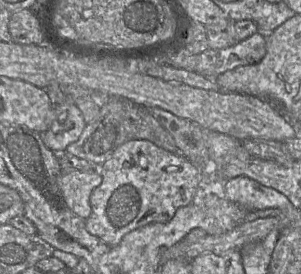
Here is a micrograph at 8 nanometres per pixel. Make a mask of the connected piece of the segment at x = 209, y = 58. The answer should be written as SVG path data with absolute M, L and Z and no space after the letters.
M256 32L227 48L209 48L195 55L179 52L160 56L158 60L165 65L215 79L226 71L260 62L266 54L266 35Z

